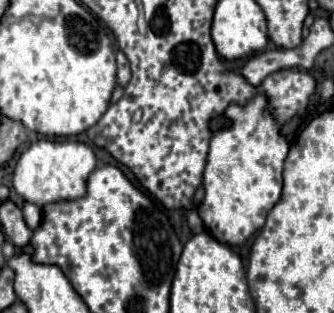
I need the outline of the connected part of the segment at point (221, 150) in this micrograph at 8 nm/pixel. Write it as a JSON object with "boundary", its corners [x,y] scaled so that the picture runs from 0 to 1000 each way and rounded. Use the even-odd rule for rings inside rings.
{"boundary":[[[787,304],[757,310],[728,342],[710,329],[686,335],[674,367],[698,380],[698,406],[650,419],[632,444],[608,559],[614,636],[590,674],[614,732],[650,770],[674,783],[716,783],[787,725],[799,681],[841,629],[841,553],[865,457],[847,431],[835,431],[835,399],[799,355],[799,316]]]}

